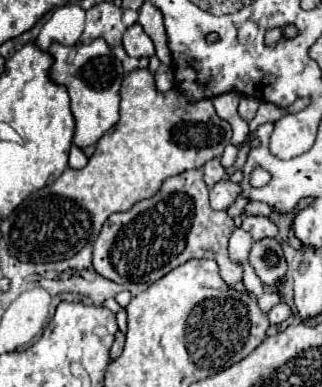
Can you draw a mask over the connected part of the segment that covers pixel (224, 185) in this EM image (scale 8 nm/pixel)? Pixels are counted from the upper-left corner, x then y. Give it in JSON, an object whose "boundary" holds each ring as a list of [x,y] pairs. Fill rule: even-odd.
{"boundary":[[[220,180],[214,188],[210,188],[210,206],[214,210],[226,210],[238,196],[242,188],[232,180]]]}

